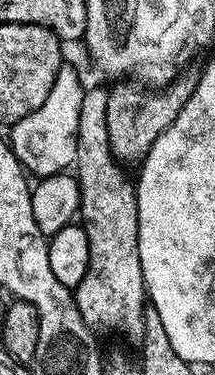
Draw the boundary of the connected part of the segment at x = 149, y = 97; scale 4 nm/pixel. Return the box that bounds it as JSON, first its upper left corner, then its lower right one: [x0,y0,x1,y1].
[108,69,198,165]

